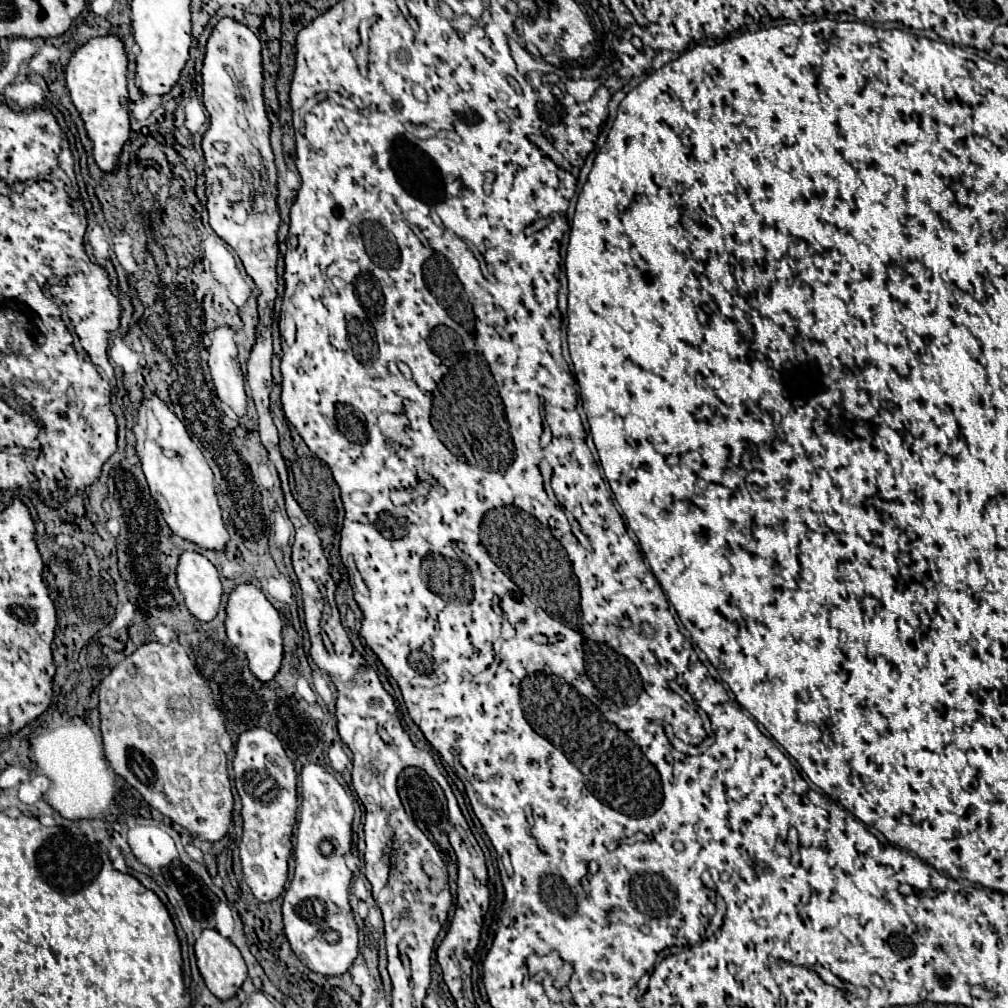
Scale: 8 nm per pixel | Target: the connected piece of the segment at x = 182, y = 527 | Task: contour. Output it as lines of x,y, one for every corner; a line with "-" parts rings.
146,394
138,412
138,426
134,428
134,434
150,494
170,530
182,540
188,540
204,550
224,552
230,542
230,534
222,522
220,504
214,492
214,474
200,448
190,440
184,424
156,394

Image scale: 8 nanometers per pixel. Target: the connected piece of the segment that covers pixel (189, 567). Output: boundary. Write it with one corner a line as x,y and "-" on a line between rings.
184,552
178,562
178,588
190,614
200,622
210,622
220,610
222,582
218,570
196,552

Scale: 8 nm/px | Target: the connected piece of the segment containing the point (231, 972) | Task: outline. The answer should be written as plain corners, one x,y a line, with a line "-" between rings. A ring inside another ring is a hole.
210,928
202,932
202,936
196,940
194,948
196,948
196,960
198,960
200,974
204,976
204,982
210,988
210,992
214,992
214,996
218,996
220,1000
232,998
248,976
244,958
238,952
238,948
228,938
220,936
218,930
210,930

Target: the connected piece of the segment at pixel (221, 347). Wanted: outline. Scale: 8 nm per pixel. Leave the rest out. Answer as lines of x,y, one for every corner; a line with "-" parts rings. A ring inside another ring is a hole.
224,324
220,328
216,328
212,334
210,334
210,340
212,340
212,346
210,346
210,356
208,356
208,366
210,366
210,374
212,374
212,380
214,380
214,386
216,386
216,394
218,398
228,404
238,416
244,416
246,414
246,392
244,392
244,376
242,376
242,370
240,370
240,362
236,360
238,356
238,346
234,342
234,328

